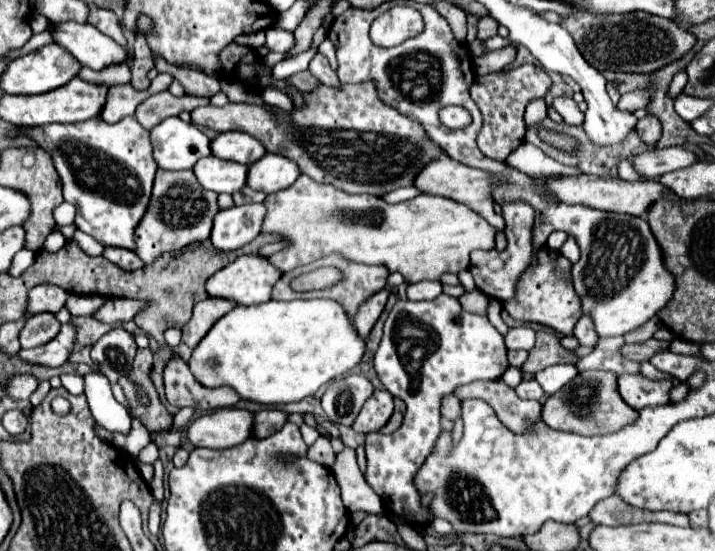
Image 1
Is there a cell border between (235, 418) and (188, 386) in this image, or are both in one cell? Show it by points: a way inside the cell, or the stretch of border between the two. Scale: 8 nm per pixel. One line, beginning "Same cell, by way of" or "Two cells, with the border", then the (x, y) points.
Two cells, with the border (196, 415), (200, 416), (206, 413), (211, 413), (216, 409), (232, 408), (236, 406)

